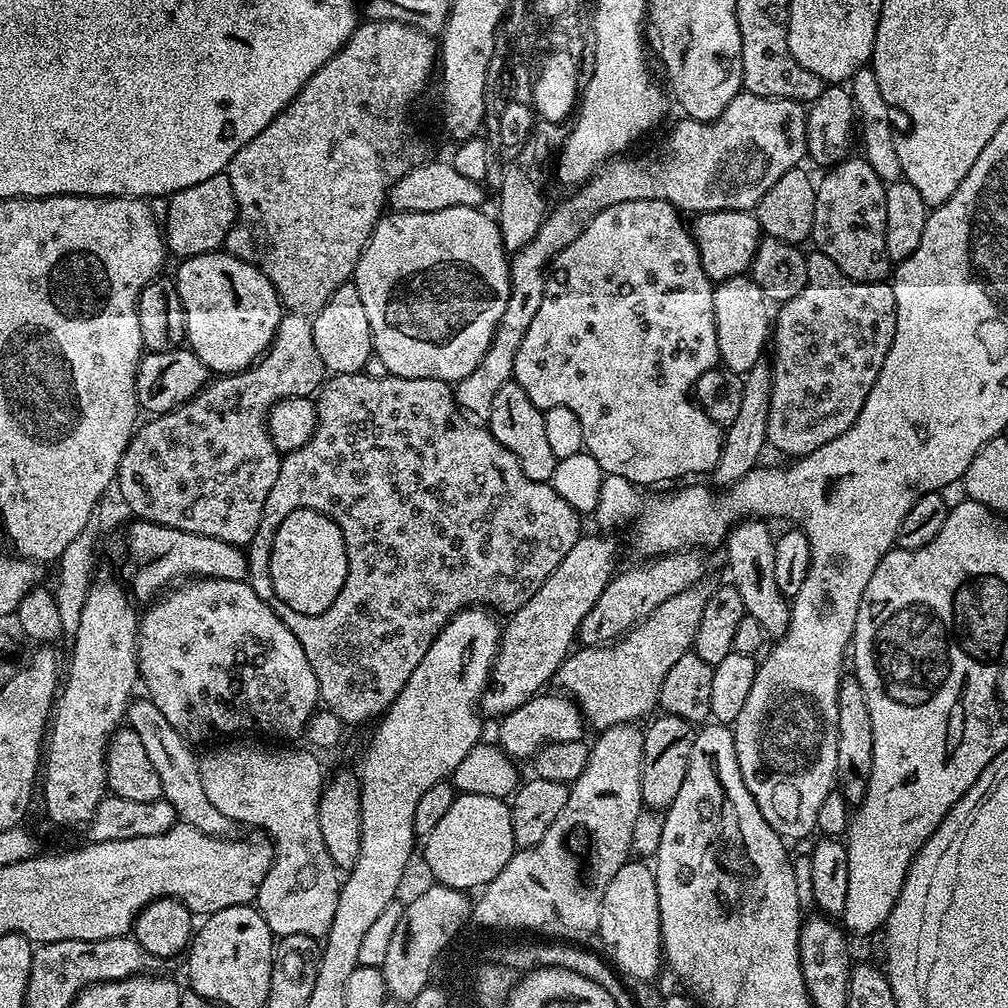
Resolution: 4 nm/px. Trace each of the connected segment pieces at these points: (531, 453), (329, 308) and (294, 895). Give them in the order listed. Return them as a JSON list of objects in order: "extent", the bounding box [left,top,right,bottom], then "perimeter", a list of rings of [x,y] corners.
[{"extent":[486,379,558,482],"perimeter":[[[510,379],[506,386],[502,386],[502,390],[498,390],[498,394],[494,394],[494,402],[486,417],[486,427],[494,434],[494,438],[498,438],[498,442],[502,442],[502,446],[506,446],[506,450],[510,450],[510,454],[514,454],[514,458],[518,458],[526,478],[548,482],[556,469],[558,451],[548,437],[548,424],[544,416],[541,408],[530,402],[526,390],[522,390],[515,379]]]},{"extent":[312,282,374,376],"perimeter":[[[349,282],[338,286],[338,290],[330,294],[326,306],[322,306],[322,310],[318,310],[312,317],[312,325],[314,347],[318,350],[318,355],[329,373],[341,376],[351,372],[364,372],[367,369],[368,361],[374,356],[372,331],[355,283]]]},{"extent":[200,742,342,937],"perimeter":[[[228,742],[225,748],[216,748],[205,756],[201,755],[200,773],[206,795],[210,802],[214,802],[214,806],[218,806],[218,810],[222,810],[222,814],[232,817],[237,825],[249,824],[252,830],[267,834],[274,841],[274,859],[266,878],[262,878],[262,886],[254,901],[255,907],[260,909],[273,937],[327,937],[330,924],[334,922],[334,910],[338,910],[342,876],[330,858],[330,850],[326,850],[326,842],[322,842],[322,830],[318,826],[320,795],[324,793],[326,783],[324,768],[312,750],[303,752],[300,748],[292,748],[296,746],[259,748],[256,744],[240,743],[244,742]]]}]

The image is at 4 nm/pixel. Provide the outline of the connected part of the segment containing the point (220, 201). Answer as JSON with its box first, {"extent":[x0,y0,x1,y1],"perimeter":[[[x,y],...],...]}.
{"extent":[162,171,236,258],"perimeter":[[[227,171],[206,178],[195,186],[186,186],[167,197],[168,213],[162,216],[164,242],[169,253],[176,258],[187,258],[224,248],[224,239],[236,225],[236,199],[234,186],[230,186]]]}

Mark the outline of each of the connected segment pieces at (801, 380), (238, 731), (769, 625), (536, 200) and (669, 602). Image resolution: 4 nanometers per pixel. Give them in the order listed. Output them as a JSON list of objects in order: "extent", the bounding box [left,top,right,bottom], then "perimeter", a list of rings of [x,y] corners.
[{"extent":[768,250,896,458],"perimeter":[[[815,250],[807,253],[806,263],[808,265],[808,285],[798,294],[794,294],[794,298],[785,300],[779,305],[780,313],[778,311],[775,313],[774,327],[770,332],[770,344],[771,347],[776,347],[776,357],[771,357],[770,360],[772,393],[770,394],[770,418],[768,419],[768,444],[771,447],[776,447],[778,451],[792,456],[788,458],[806,457],[814,450],[818,450],[818,446],[826,446],[826,442],[838,438],[838,434],[846,434],[846,430],[850,430],[850,426],[854,426],[854,418],[858,418],[858,414],[870,394],[870,386],[874,386],[874,382],[878,378],[878,370],[882,370],[882,362],[886,362],[886,354],[890,354],[890,346],[894,342],[896,333],[896,303],[891,283],[867,284],[846,278],[846,274],[842,274],[842,270],[838,270],[838,266],[834,266],[834,262],[830,262],[830,258],[826,258],[826,254]]]},{"extent":[136,578,320,742],"perimeter":[[[192,578],[171,590],[165,591],[159,598],[151,601],[143,609],[138,620],[138,643],[136,655],[138,657],[138,676],[148,687],[147,699],[152,701],[152,705],[182,734],[189,742],[196,740],[216,740],[219,736],[224,738],[240,738],[243,732],[257,732],[260,736],[273,736],[276,742],[292,742],[295,736],[303,737],[308,727],[308,722],[313,713],[317,711],[320,691],[318,690],[318,678],[294,634],[278,618],[278,614],[272,608],[269,601],[258,598],[258,594],[252,588],[251,583],[243,580],[205,580],[203,578]]]},{"extent":[722,518,792,638],"perimeter":[[[747,518],[733,524],[722,551],[728,555],[728,572],[732,575],[730,584],[738,590],[738,594],[742,594],[745,613],[762,622],[765,637],[779,638],[788,632],[792,606],[789,597],[784,596],[779,590],[777,579],[774,578],[774,550],[777,537],[764,524],[767,523],[760,518]]]},{"extent":[496,138,548,253],"perimeter":[[[530,138],[517,149],[507,162],[500,180],[500,194],[498,196],[498,214],[496,221],[502,234],[502,242],[509,253],[517,252],[534,234],[538,234],[541,222],[548,212],[548,205],[544,200],[542,190],[542,172],[546,162],[548,146],[544,142],[536,142]]]},{"extent":[558,582,713,730],"perimeter":[[[708,582],[690,586],[682,594],[674,594],[674,598],[666,598],[662,606],[619,640],[599,646],[580,646],[569,652],[560,667],[558,681],[565,688],[561,689],[576,701],[591,727],[593,724],[596,730],[603,730],[615,724],[636,724],[643,716],[651,717],[657,711],[666,673],[682,654],[693,651],[698,622],[702,622],[702,610],[713,591],[713,585]]]}]

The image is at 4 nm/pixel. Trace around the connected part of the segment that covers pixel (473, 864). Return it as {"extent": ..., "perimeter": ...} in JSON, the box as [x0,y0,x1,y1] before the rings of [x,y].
{"extent":[422,794,517,890],"perimeter":[[[486,794],[457,795],[450,810],[446,810],[438,826],[423,841],[422,852],[423,848],[424,860],[435,883],[461,890],[483,889],[517,851],[511,807],[504,800],[486,798]]]}

